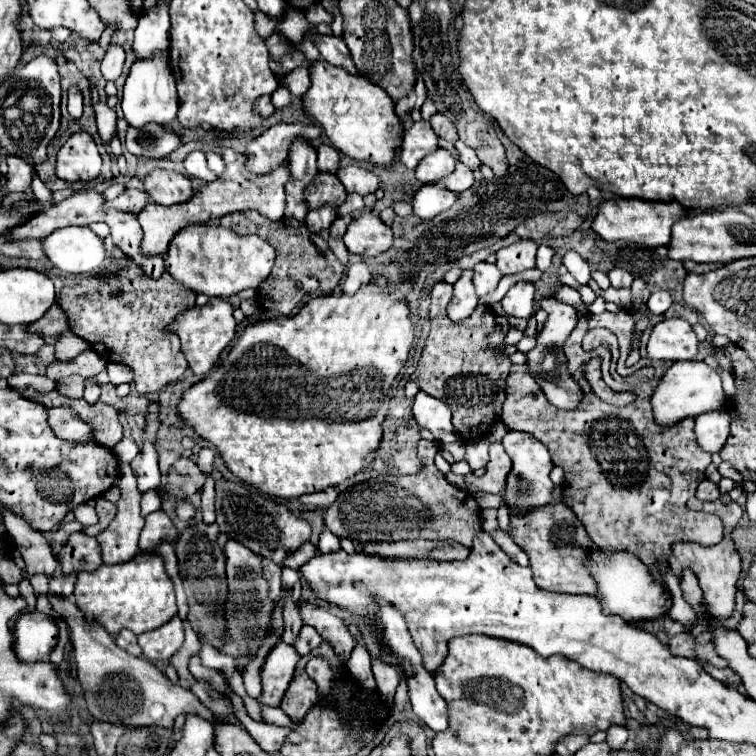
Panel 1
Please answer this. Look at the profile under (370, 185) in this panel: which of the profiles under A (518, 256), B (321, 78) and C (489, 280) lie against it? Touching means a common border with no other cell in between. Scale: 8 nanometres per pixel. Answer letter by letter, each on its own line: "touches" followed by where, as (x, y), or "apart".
A: apart
B: touches (361, 164)
C: apart

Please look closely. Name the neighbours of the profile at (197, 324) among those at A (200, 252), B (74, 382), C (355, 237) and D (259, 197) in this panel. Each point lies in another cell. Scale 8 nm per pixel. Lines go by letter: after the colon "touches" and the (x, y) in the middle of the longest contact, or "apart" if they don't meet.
A: touches (218, 297)
B: apart
C: apart
D: apart

